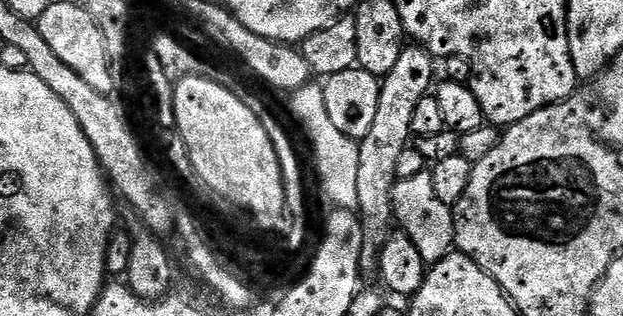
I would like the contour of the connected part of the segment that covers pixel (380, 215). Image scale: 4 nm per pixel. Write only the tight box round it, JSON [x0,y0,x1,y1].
[356,43,436,275]

